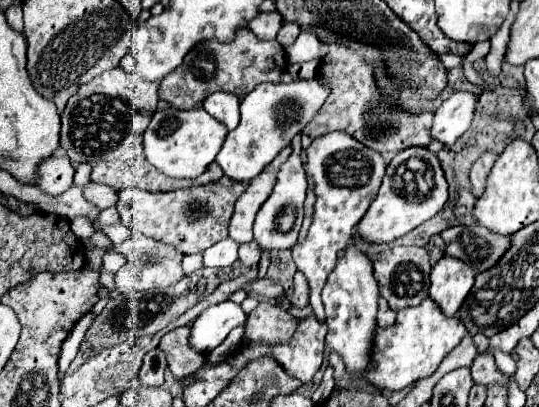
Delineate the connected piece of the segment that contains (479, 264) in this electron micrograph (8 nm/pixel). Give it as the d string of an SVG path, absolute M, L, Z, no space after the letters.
M479 224L447 228L447 232L441 232L441 238L447 244L445 254L473 264L477 274L493 268L511 246L509 236L487 232Z

